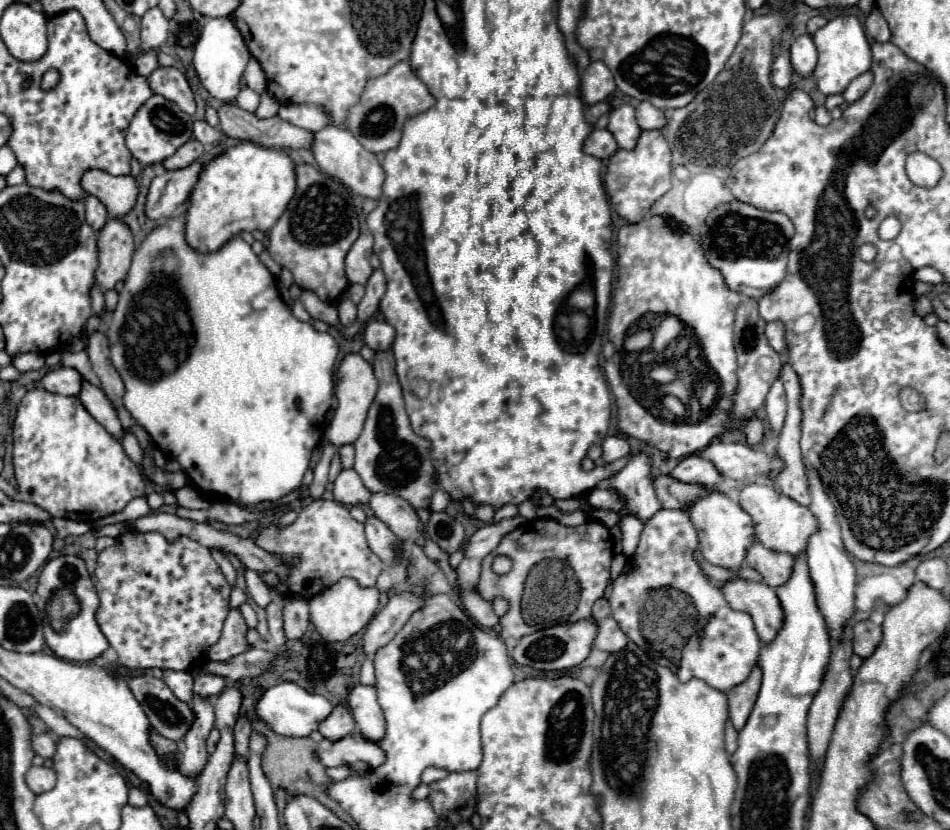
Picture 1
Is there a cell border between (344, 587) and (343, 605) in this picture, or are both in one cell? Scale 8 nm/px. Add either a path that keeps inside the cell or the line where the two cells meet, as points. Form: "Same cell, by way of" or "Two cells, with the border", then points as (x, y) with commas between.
Same cell, by way of (342, 596)

